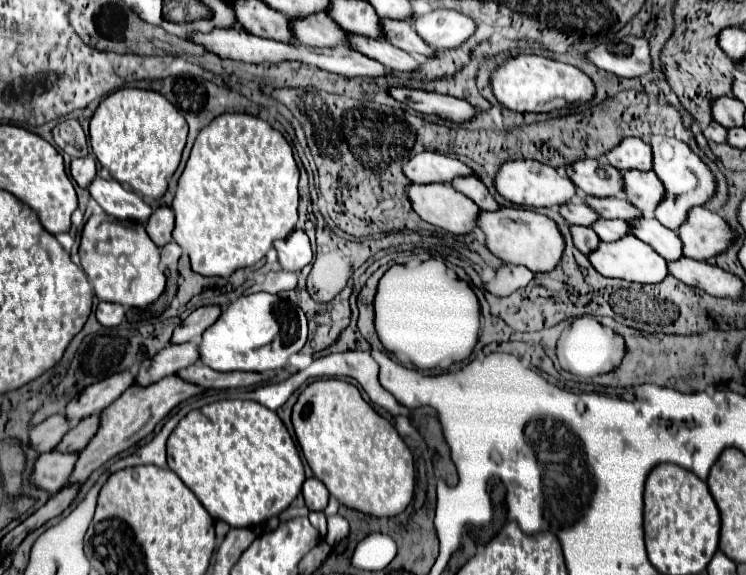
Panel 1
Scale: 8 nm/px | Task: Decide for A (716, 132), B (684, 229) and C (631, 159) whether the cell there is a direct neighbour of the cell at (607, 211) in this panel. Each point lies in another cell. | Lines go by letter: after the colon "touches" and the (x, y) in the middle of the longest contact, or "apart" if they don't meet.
A: apart
B: apart
C: apart

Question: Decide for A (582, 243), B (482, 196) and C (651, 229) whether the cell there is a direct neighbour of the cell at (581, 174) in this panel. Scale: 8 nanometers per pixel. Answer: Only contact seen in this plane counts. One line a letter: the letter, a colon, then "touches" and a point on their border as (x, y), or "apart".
A: apart
B: apart
C: apart

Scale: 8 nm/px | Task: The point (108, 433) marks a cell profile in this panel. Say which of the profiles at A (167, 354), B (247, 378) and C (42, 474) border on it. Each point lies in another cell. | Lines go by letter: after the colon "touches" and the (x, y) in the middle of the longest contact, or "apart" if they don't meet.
A: touches (153, 382)
B: touches (189, 382)
C: touches (71, 470)

